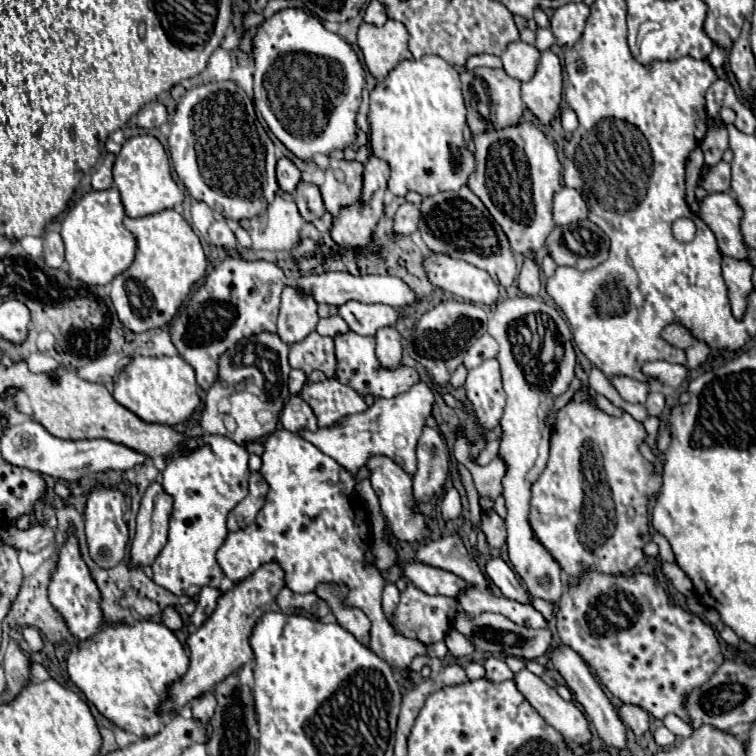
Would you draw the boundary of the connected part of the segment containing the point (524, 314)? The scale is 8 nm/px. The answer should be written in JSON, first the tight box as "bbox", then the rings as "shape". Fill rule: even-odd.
{"bbox":[488,295,576,603],"shape":[[[520,295],[516,299],[506,299],[506,301],[496,305],[496,309],[490,313],[490,319],[488,319],[488,333],[500,345],[498,363],[502,369],[504,391],[508,395],[504,415],[500,419],[502,439],[500,439],[500,449],[498,449],[500,459],[506,463],[506,475],[502,479],[502,485],[504,485],[502,495],[506,499],[506,509],[508,509],[508,515],[506,515],[508,561],[510,561],[514,573],[522,579],[522,583],[530,591],[530,595],[540,597],[540,599],[550,601],[550,603],[556,603],[568,584],[563,578],[564,573],[562,573],[560,565],[554,561],[550,551],[536,539],[532,525],[528,521],[528,513],[530,513],[530,487],[540,477],[540,473],[544,471],[544,465],[548,461],[548,445],[550,445],[550,433],[552,433],[552,427],[548,425],[548,417],[552,413],[554,401],[562,393],[566,393],[566,389],[570,387],[570,383],[574,379],[576,353],[572,347],[572,333],[570,333],[568,323],[560,315],[560,311],[546,305],[538,297],[524,297],[524,295]]]}

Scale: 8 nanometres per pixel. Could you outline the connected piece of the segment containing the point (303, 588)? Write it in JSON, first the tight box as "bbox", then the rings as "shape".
{"bbox":[218,429,426,673],"shape":[[[278,429],[264,439],[262,477],[268,481],[270,491],[264,509],[256,517],[256,525],[230,533],[218,551],[218,563],[224,575],[236,583],[252,575],[260,565],[278,561],[286,571],[286,585],[294,593],[310,593],[318,583],[336,583],[348,587],[344,597],[346,607],[358,607],[372,621],[370,649],[388,661],[396,673],[410,665],[416,655],[426,655],[420,641],[402,637],[386,619],[382,611],[382,592],[386,584],[375,565],[366,563],[366,529],[356,523],[354,483],[368,477],[358,473],[352,477],[344,473],[332,457],[320,453],[302,435]]]}

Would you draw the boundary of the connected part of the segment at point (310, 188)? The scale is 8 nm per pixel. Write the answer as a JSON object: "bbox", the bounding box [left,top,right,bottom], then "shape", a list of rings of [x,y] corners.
{"bbox":[296,183,324,221],"shape":[[[300,183],[296,187],[296,205],[298,205],[298,211],[300,215],[306,219],[306,221],[316,221],[324,215],[324,201],[322,201],[322,195],[320,195],[320,189],[316,185],[310,185],[310,183]]]}

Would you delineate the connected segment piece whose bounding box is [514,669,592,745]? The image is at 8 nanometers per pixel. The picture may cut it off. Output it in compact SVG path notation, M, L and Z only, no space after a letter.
M522 669L514 677L520 693L530 701L530 705L542 715L542 719L552 725L566 741L576 745L586 745L590 741L590 727L586 715L572 703L564 701L556 689L546 685L538 675Z

